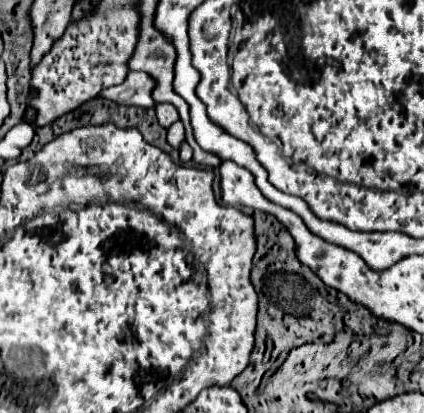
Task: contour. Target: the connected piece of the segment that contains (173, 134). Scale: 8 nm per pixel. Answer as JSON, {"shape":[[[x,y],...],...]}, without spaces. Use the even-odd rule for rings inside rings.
{"shape":[[[178,120],[176,124],[172,124],[172,126],[168,128],[168,144],[174,146],[174,148],[178,148],[182,142],[184,142],[184,126],[182,126],[182,122]]]}

